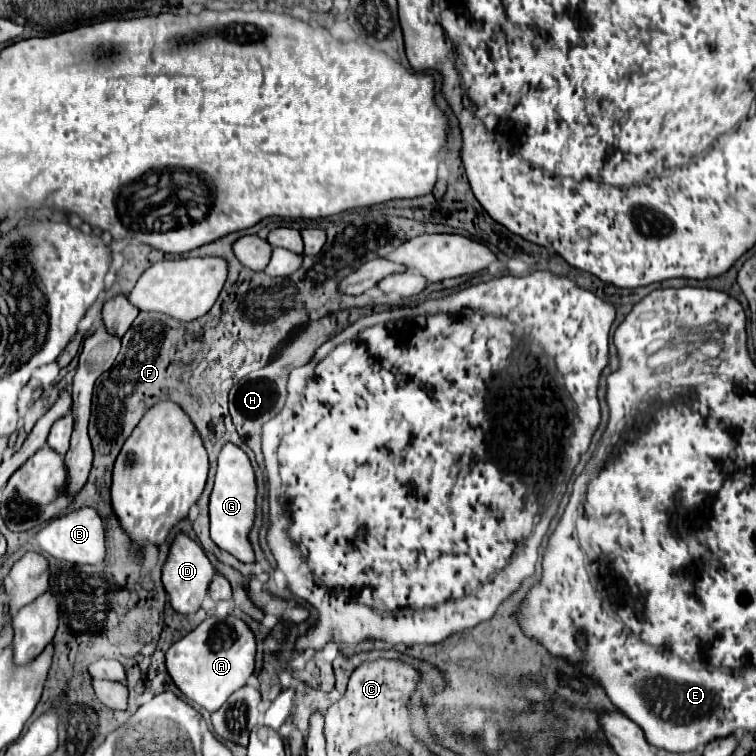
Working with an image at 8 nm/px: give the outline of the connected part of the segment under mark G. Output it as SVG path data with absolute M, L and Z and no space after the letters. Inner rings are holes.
M231 442L223 444L217 458L217 476L215 476L215 486L211 492L211 502L209 502L211 540L221 550L233 554L241 562L255 562L251 544L247 540L247 534L255 516L255 492L257 492L255 474L253 474L247 454Z

